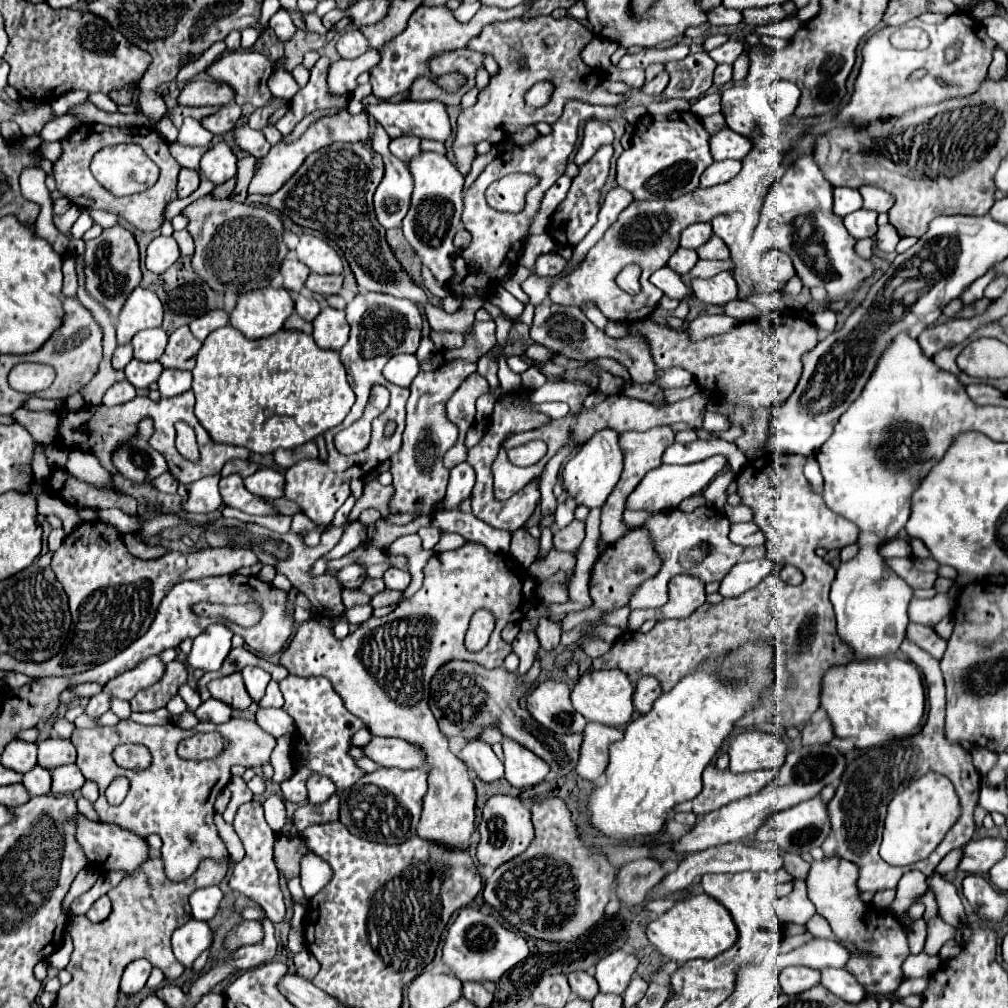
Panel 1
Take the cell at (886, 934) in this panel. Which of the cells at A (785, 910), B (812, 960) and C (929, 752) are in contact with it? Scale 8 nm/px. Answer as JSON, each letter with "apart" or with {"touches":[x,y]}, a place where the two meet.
{"A":{"touches":[809,897]},"B":{"touches":[848,960]},"C":{"touches":[853,863]}}

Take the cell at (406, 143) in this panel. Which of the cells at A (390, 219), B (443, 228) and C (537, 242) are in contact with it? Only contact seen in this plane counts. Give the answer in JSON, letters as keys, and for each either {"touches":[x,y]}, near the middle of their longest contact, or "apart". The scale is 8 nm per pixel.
{"A":{"touches":[395,155]},"B":{"touches":[415,156]},"C":"apart"}

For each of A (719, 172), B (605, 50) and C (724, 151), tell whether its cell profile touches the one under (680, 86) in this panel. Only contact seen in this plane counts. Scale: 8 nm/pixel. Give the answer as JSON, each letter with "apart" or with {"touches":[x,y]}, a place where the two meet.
{"A":"apart","B":"apart","C":"apart"}

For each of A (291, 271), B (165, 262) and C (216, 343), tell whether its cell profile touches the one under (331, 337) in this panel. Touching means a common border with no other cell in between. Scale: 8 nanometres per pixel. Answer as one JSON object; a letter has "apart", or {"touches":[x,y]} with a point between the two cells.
{"A":"apart","B":"apart","C":{"touches":[322,347]}}

